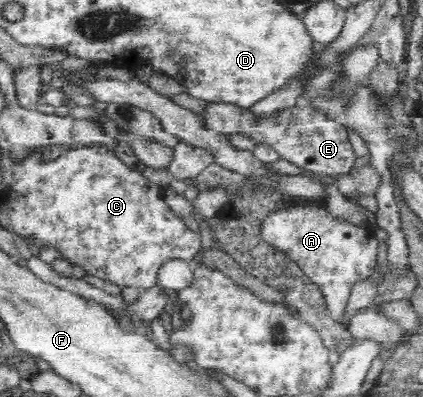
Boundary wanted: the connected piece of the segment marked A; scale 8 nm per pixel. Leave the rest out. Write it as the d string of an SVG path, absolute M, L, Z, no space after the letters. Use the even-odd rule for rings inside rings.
M321 204L284 209L281 215L267 217L263 221L262 237L289 256L323 293L328 315L338 326L345 323L345 309L352 287L370 277L375 271L378 257L378 241L374 235L350 223L335 221Z

